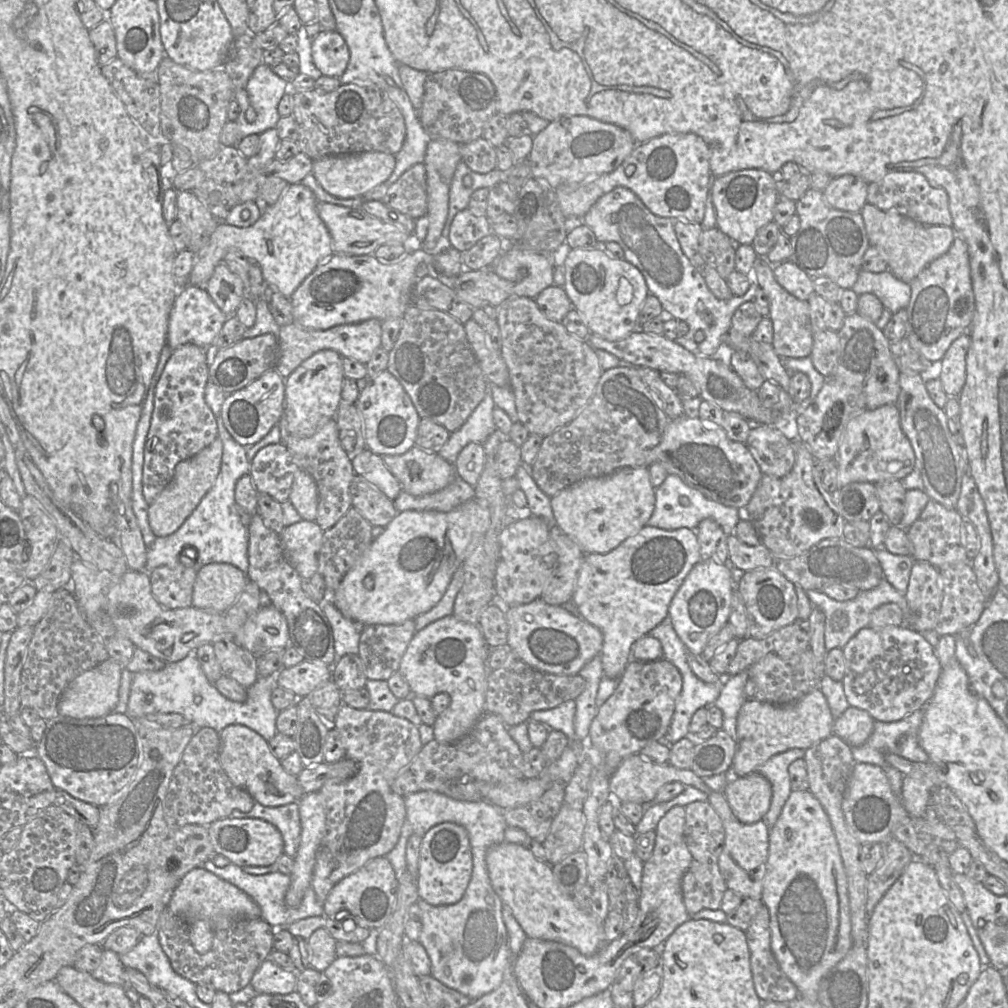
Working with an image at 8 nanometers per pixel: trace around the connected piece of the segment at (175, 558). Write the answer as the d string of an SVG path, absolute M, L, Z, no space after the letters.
M210 380L207 382L204 392L205 402L216 417L218 436L223 445L221 469L216 481L177 531L168 536L156 537L152 545L147 548L144 568L146 572L160 566L174 567L178 563L182 563L181 557L188 558L182 564L194 567L196 572L210 563L232 564L245 575L248 571L248 530L241 523L237 514L235 485L242 476L250 473L251 463L247 459L247 448L240 445L231 436L221 418L221 409L226 396L227 394L213 382Z

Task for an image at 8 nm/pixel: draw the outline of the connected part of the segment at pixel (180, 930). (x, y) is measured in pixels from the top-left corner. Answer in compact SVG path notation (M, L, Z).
M168 906L157 923L160 945L174 971L196 985L211 984L216 991L228 995L250 984L257 969L273 951L274 930L262 918L242 919L228 929L215 931L211 949L206 954L199 954L191 943L187 923L174 915Z

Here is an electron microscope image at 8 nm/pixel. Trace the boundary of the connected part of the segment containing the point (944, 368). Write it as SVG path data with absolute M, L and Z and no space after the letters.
M964 333L950 345L941 360L939 380L949 397L958 397L966 381L966 355L970 335Z

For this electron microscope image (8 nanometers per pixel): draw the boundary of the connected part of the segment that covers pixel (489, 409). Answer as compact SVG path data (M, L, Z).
M486 379L485 397L475 408L466 422L458 430L450 433L448 441L438 454L451 464L455 464L460 451L469 443L483 445L487 438L496 431L493 410L491 382Z

